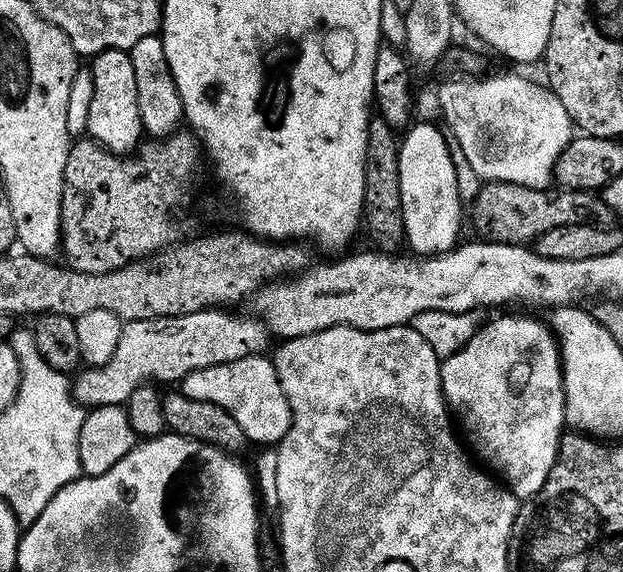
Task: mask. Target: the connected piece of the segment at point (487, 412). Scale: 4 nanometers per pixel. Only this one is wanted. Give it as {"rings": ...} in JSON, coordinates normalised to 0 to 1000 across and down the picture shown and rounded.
{"rings":[[[807,551],[783,565],[780,559],[738,614],[705,636],[711,699],[732,734],[743,733],[748,780],[783,809],[780,815],[835,876],[849,876],[872,853],[897,797],[897,769],[907,759],[904,629],[886,573],[872,565],[839,551]]]}

